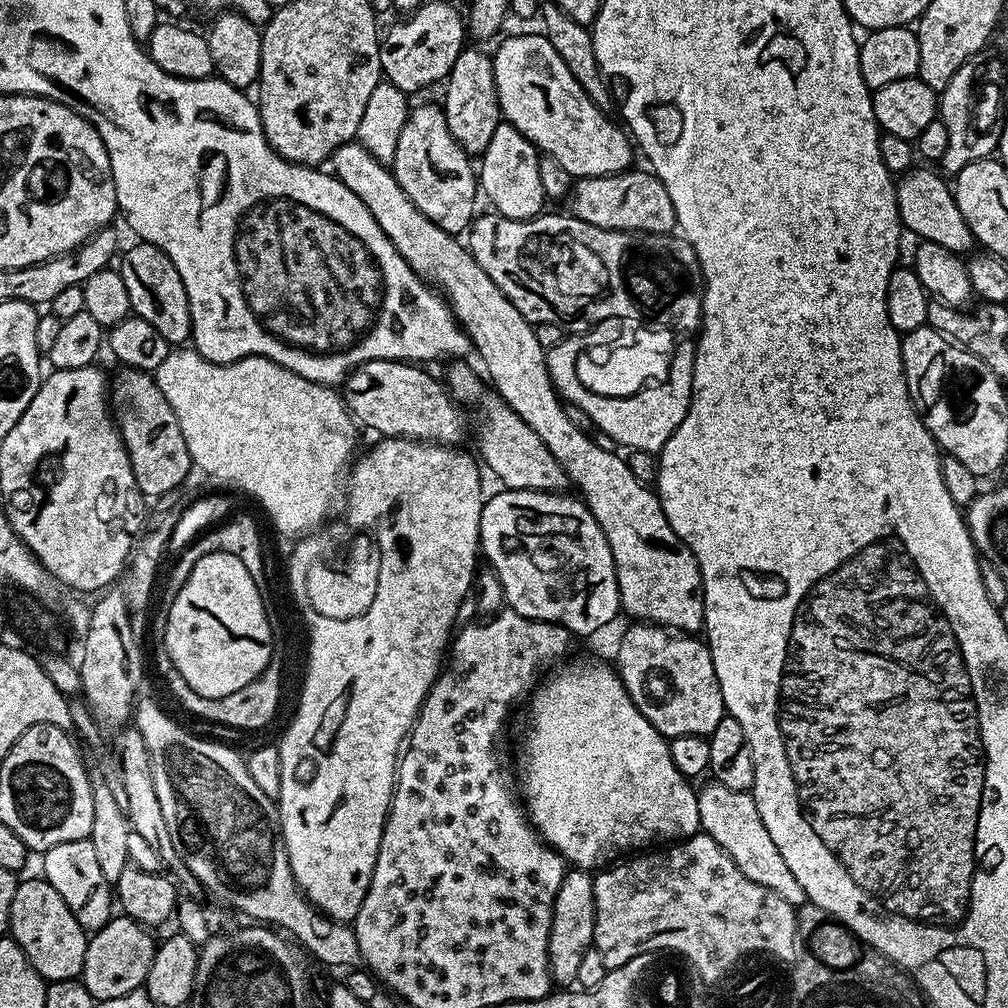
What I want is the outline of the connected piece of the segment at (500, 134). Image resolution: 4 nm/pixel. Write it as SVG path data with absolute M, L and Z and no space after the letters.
M502 122L490 138L490 146L478 160L478 188L488 195L495 211L511 220L533 220L545 211L546 197L542 190L542 174L538 174L540 156L536 145L531 144L513 124Z

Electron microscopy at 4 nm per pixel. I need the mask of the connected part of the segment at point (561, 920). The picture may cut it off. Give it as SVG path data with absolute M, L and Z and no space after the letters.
M588 870L565 871L562 886L558 886L558 898L554 898L550 942L548 943L548 968L552 971L553 981L557 985L576 984L582 954L586 954L589 948L593 947L595 917L593 873Z

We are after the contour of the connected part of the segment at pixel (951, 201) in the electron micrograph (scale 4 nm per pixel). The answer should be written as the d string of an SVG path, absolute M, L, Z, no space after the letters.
M916 166L911 172L903 173L896 184L896 201L898 202L898 214L900 215L901 225L908 228L920 240L929 240L938 242L938 246L946 246L946 250L957 254L968 254L973 251L974 241L970 226L966 226L966 218L962 218L962 210L958 210L958 202L954 195L953 189L939 176L936 172L931 172L931 167Z

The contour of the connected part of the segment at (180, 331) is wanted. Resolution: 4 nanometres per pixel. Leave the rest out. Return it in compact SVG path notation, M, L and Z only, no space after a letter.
M136 242L123 256L124 253L119 257L118 271L122 282L126 282L132 312L146 318L150 326L155 326L169 346L187 345L192 339L190 302L186 298L186 286L182 286L182 278L178 278L178 270L174 270L174 262L170 262L158 246L143 242Z

